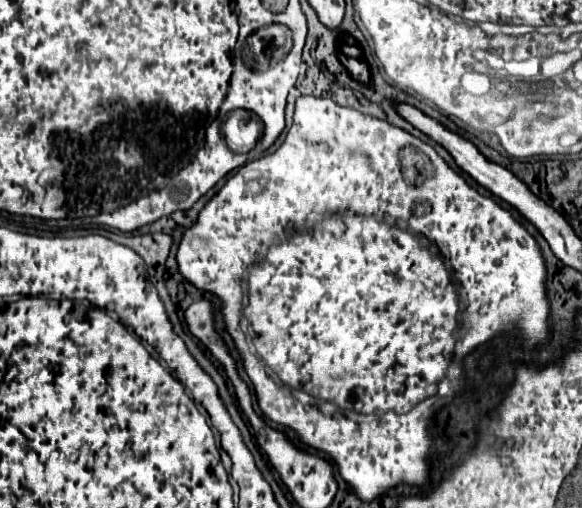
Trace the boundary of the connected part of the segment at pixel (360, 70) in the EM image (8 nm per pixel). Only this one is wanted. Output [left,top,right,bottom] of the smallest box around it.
[336,48,370,84]

